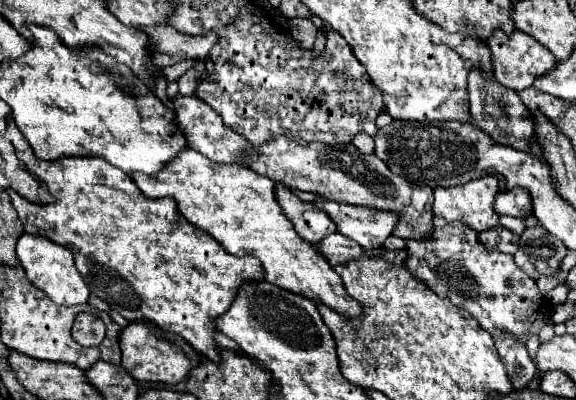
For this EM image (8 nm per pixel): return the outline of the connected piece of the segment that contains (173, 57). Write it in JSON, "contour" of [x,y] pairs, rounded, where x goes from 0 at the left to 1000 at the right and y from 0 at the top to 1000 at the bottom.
{"contour":[[[240,68],[271,98],[271,168],[285,173],[319,148],[354,148],[375,108],[375,83],[358,78],[354,88],[319,88],[302,68]]]}

